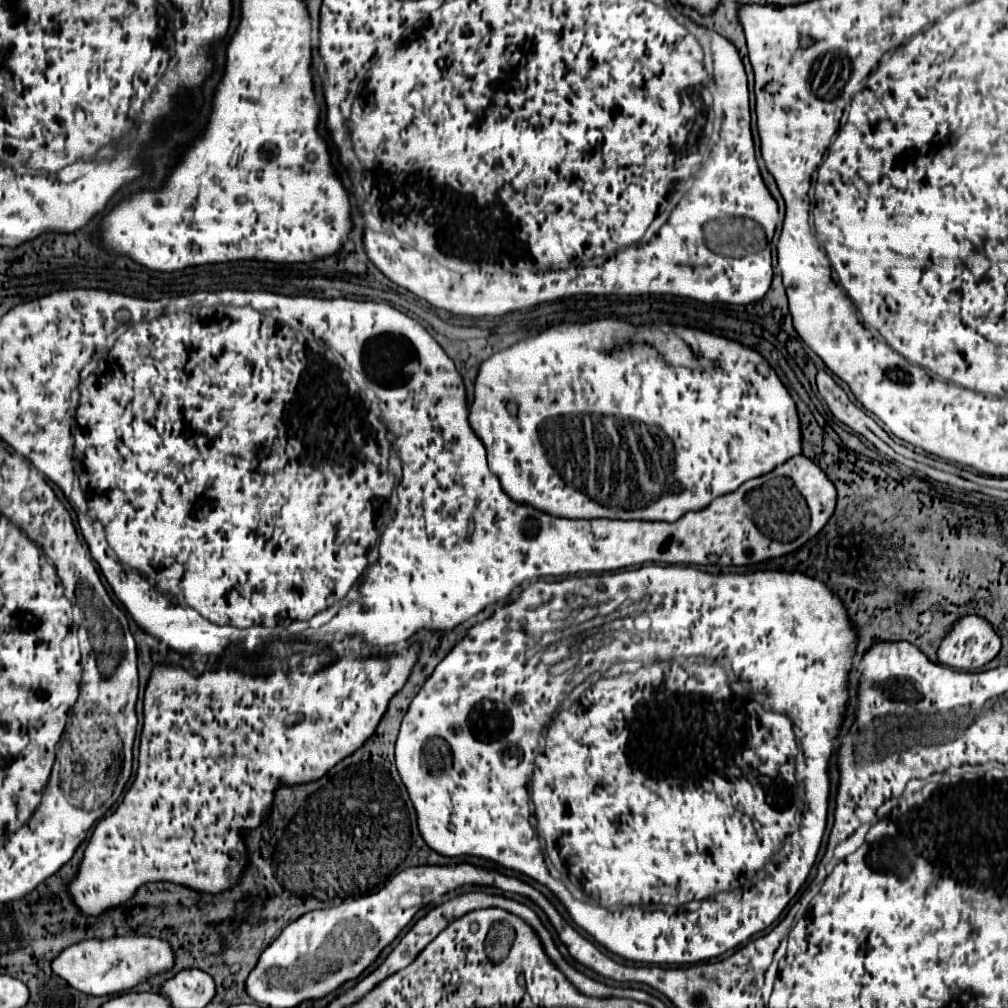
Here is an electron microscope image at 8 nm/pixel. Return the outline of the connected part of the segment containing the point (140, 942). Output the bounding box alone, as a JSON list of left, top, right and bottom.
[53,937,173,995]

